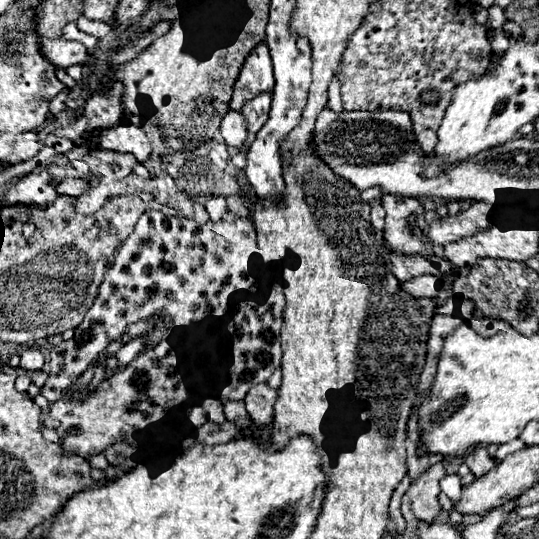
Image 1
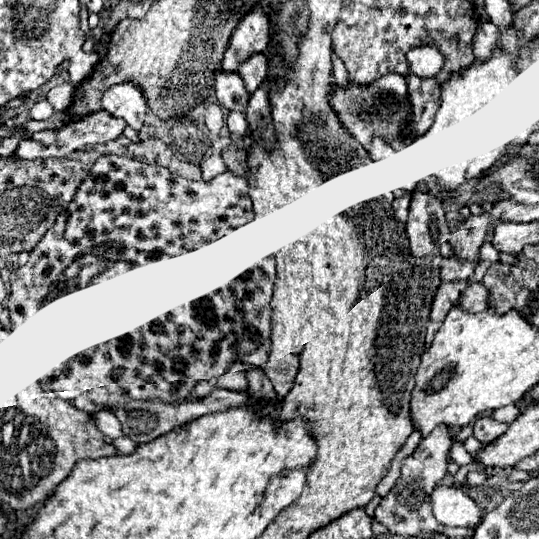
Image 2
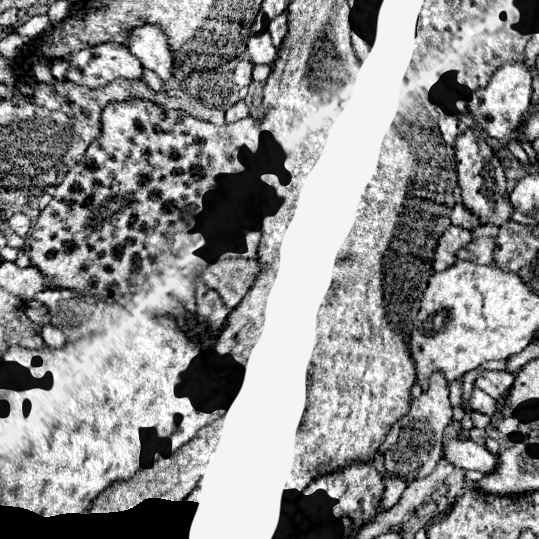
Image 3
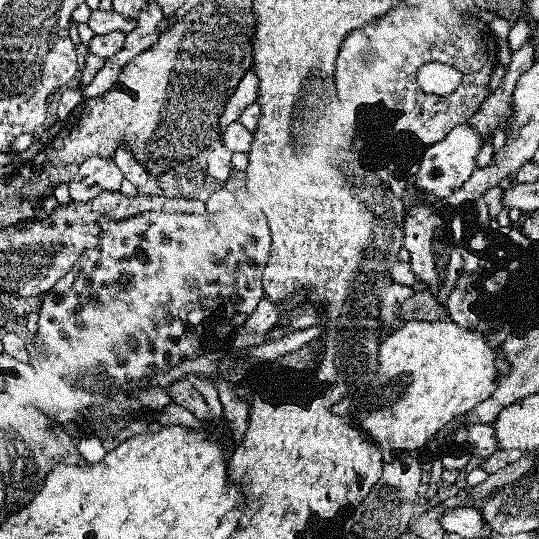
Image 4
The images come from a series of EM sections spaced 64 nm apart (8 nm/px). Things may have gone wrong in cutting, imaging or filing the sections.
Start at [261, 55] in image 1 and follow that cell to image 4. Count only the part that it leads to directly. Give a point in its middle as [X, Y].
[246, 95]

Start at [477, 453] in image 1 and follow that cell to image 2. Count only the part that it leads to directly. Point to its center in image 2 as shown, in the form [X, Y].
[488, 431]

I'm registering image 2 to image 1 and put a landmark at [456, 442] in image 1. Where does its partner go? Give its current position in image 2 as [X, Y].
[460, 404]

